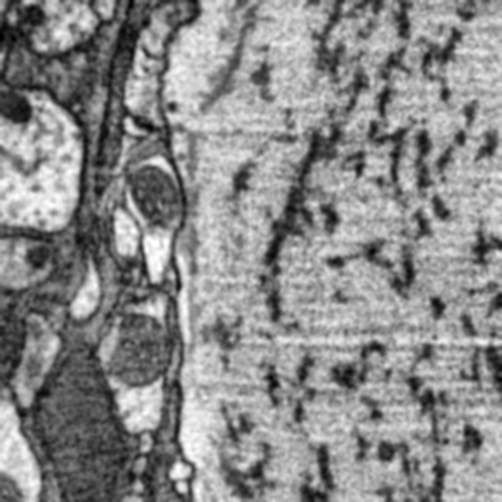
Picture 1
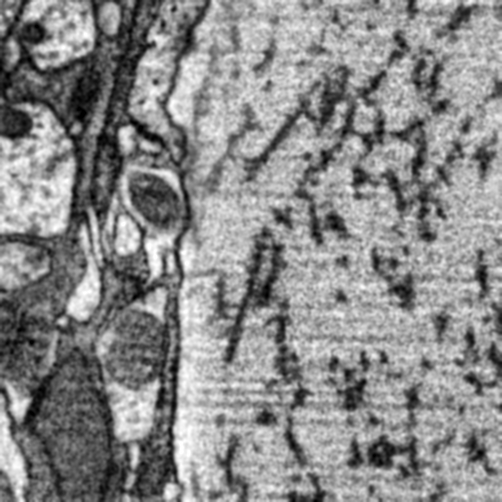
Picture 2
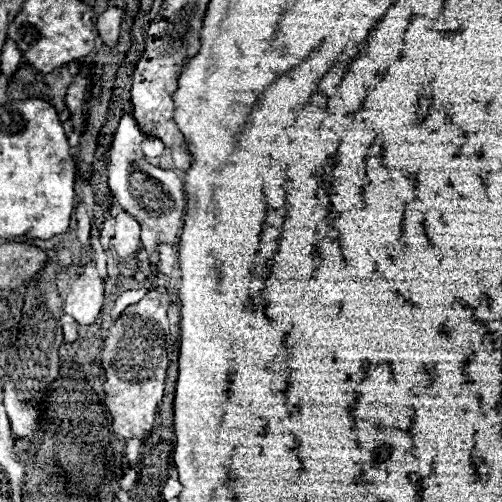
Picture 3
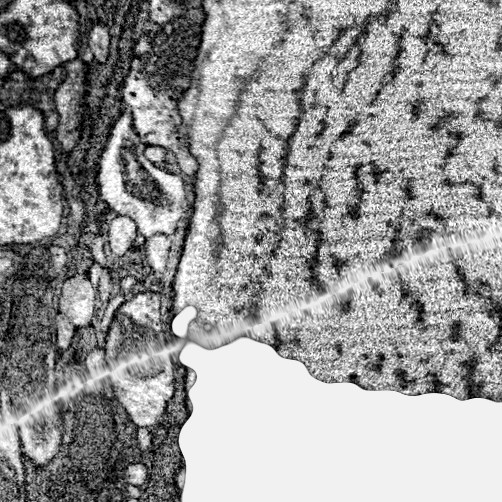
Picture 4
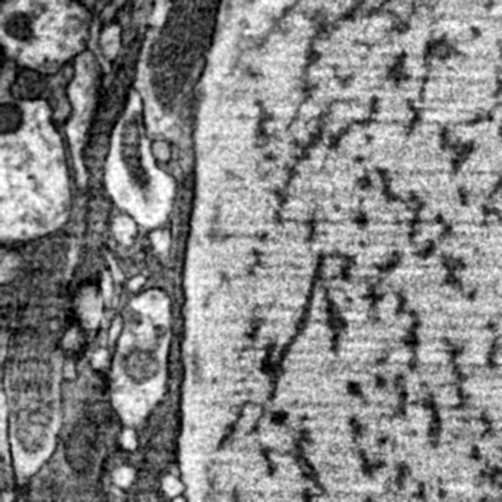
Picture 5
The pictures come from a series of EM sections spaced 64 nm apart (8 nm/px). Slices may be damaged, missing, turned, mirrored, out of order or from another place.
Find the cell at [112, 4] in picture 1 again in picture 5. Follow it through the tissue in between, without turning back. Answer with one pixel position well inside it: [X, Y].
[110, 37]

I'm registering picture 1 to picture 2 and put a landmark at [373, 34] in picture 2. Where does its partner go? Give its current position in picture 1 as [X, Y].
[379, 25]

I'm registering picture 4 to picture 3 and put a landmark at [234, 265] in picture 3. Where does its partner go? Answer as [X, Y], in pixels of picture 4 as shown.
[230, 270]

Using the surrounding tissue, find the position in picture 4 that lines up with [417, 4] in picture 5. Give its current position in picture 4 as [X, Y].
[412, 11]

